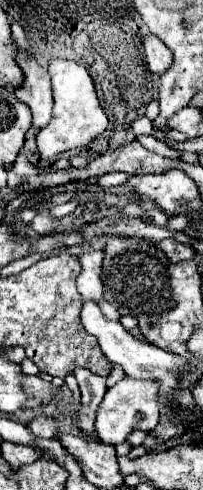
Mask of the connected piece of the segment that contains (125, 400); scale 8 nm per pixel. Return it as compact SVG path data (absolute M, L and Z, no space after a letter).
M122 378L114 388L108 388L108 392L104 394L104 400L98 406L96 412L96 432L98 438L104 444L120 444L126 440L126 436L130 434L130 430L144 430L150 432L152 426L158 424L158 382L140 382L134 378Z

